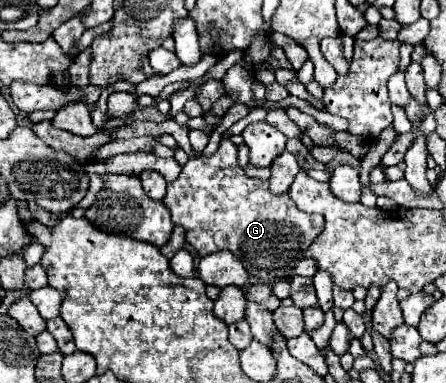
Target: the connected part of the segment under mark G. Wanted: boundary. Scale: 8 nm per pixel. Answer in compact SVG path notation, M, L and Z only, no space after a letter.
M227 138L221 140L213 156L191 158L183 166L179 178L167 186L163 204L169 208L173 224L187 230L187 242L199 256L211 254L211 218L221 218L213 228L215 250L229 250L243 262L253 276L253 282L243 288L245 298L267 306L271 312L279 308L271 282L289 278L297 260L305 258L307 248L323 230L321 214L301 212L287 194L273 196L267 182L247 178L237 164L237 146Z

